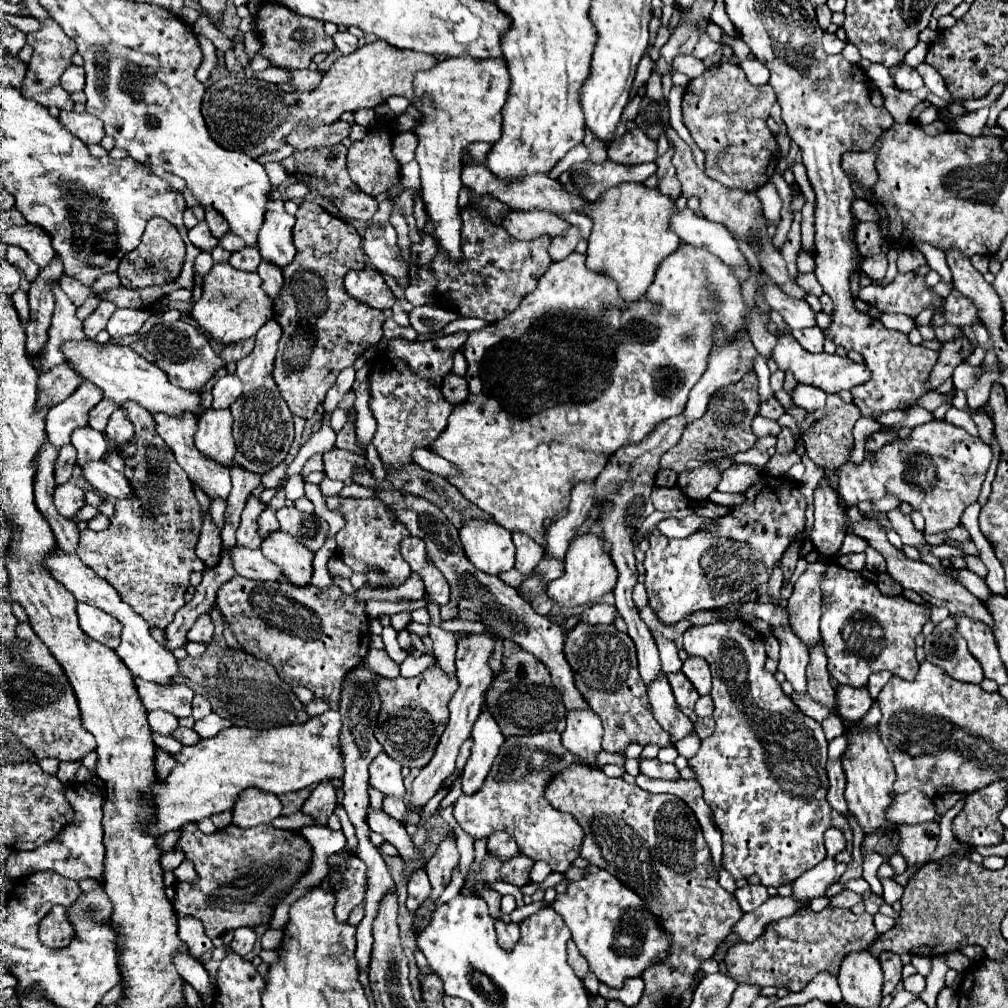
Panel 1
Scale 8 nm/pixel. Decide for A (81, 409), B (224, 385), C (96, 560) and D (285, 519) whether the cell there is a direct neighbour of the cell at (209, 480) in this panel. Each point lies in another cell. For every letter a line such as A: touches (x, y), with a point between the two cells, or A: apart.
A: apart
B: apart
C: touches (169, 448)
D: apart

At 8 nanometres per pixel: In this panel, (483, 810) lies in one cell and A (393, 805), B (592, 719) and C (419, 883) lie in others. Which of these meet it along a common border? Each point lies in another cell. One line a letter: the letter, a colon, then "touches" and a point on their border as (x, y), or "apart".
A: apart
B: touches (568, 750)
C: apart

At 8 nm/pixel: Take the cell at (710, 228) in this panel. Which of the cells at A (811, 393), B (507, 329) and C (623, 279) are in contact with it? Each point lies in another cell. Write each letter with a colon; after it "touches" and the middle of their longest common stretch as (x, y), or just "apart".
A: apart
B: touches (717, 256)
C: touches (672, 229)

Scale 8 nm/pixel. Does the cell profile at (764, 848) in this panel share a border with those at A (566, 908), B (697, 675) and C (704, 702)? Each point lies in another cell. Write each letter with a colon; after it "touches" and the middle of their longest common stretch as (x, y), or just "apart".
A: apart
B: touches (708, 667)
C: touches (712, 703)

